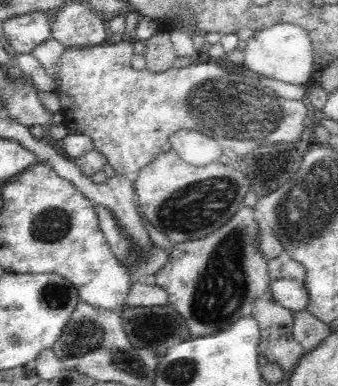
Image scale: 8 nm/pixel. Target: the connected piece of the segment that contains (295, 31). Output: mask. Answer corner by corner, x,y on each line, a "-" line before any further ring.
278,23
255,33
247,41
243,66
248,72
257,72
260,76
267,76
291,85
305,85
313,74
314,46
309,34
295,24

